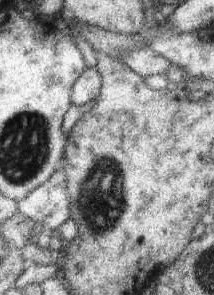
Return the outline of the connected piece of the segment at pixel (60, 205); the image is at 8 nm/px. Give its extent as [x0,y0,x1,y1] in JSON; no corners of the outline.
[17,166,71,233]

